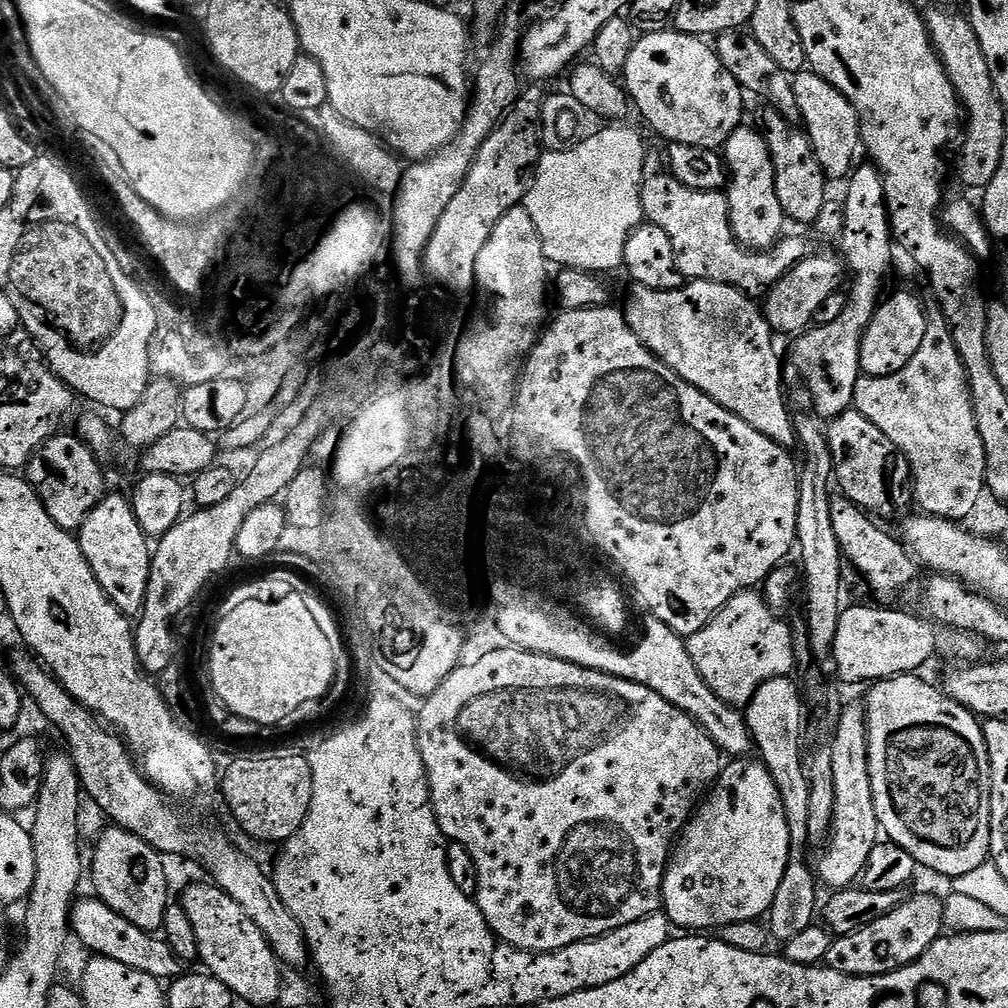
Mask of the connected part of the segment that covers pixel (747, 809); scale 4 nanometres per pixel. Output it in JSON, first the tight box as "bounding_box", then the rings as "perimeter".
{"bounding_box":[662,758,790,930],"perimeter":[[[736,758],[725,763],[720,769],[720,777],[710,789],[710,795],[706,802],[697,807],[694,815],[689,819],[674,851],[668,861],[668,868],[664,871],[664,899],[662,911],[669,921],[680,930],[719,930],[734,922],[746,922],[747,920],[760,920],[769,911],[774,902],[774,896],[778,886],[782,883],[783,872],[788,862],[788,847],[790,846],[790,834],[787,832],[786,814],[783,812],[783,804],[780,801],[778,787],[774,784],[774,778],[768,773],[767,766],[759,759]]]}

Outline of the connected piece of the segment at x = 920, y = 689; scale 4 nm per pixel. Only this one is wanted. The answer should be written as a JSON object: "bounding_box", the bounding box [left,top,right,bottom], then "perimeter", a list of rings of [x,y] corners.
{"bounding_box":[868,674,990,878],"perimeter":[[[916,674],[906,676],[892,676],[889,680],[877,680],[871,685],[868,692],[868,765],[870,766],[870,782],[874,790],[874,810],[878,810],[878,822],[881,833],[891,843],[902,846],[902,850],[909,852],[916,859],[921,869],[929,868],[940,876],[951,878],[970,874],[970,870],[978,870],[989,859],[990,853],[990,754],[986,746],[986,738],[981,721],[970,710],[966,710],[958,702],[954,702],[948,693],[927,684]]]}

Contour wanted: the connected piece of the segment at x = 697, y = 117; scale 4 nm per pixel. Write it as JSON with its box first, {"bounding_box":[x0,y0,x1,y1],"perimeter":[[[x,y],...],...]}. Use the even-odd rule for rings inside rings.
{"bounding_box":[622,30,746,149],"perimeter":[[[675,30],[643,33],[630,50],[622,83],[628,89],[635,111],[637,108],[644,115],[645,122],[658,135],[665,136],[665,141],[719,149],[728,141],[732,131],[741,127],[746,93],[716,55],[715,47],[701,37],[688,36]]]}

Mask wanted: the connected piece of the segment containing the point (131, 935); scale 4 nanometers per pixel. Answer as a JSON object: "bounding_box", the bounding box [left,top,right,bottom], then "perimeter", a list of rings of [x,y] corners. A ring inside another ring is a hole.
{"bounding_box":[70,895,185,982],"perimeter":[[[95,895],[77,899],[72,906],[72,922],[70,932],[73,937],[80,939],[84,948],[89,948],[89,953],[105,956],[114,962],[122,962],[133,970],[142,970],[142,974],[150,974],[161,982],[171,982],[177,976],[185,975],[185,961],[179,960],[170,950],[167,940],[163,935],[153,934],[134,926],[134,922],[126,922],[122,914],[110,910],[106,902],[102,902]]]}

